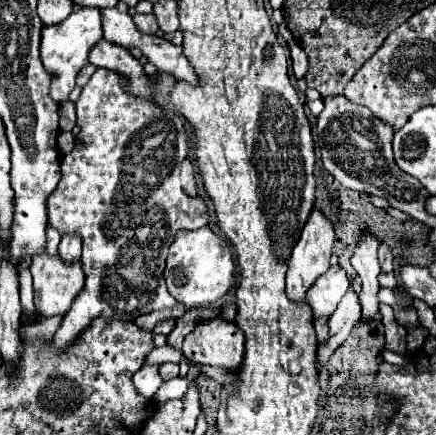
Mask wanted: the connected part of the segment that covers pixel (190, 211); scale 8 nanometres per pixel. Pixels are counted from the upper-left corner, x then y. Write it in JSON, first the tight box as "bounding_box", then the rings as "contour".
{"bounding_box":[49,67,209,349],"contour":[[[101,67],[83,87],[81,97],[75,102],[76,124],[80,127],[75,149],[63,157],[61,183],[49,195],[49,225],[61,235],[73,233],[83,239],[81,265],[85,271],[85,287],[53,337],[57,349],[73,345],[95,317],[133,321],[155,309],[175,307],[177,301],[169,295],[163,279],[169,243],[179,229],[199,229],[209,223],[205,201],[201,197],[189,197],[179,185],[179,165],[193,149],[185,119],[157,105],[153,97],[131,95],[125,83],[129,83],[125,75]]]}

